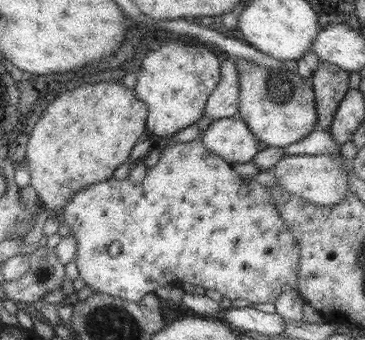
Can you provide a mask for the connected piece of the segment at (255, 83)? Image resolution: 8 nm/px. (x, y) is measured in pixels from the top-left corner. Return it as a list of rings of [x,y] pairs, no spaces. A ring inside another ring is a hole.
[[[235,59],[234,61],[238,67],[240,79],[240,102],[238,117],[247,125],[247,127],[249,127],[249,130],[252,131],[253,135],[257,137],[259,142],[265,142],[267,146],[271,147],[287,148],[287,146],[301,141],[301,139],[304,139],[305,137],[307,137],[307,135],[310,135],[312,131],[317,128],[318,113],[314,97],[314,86],[311,85],[310,82],[307,81],[307,79],[302,78],[297,72],[295,73],[289,69],[286,69],[285,71],[283,71],[282,69],[269,69],[268,67],[255,65],[254,63],[245,61],[244,59]]]

